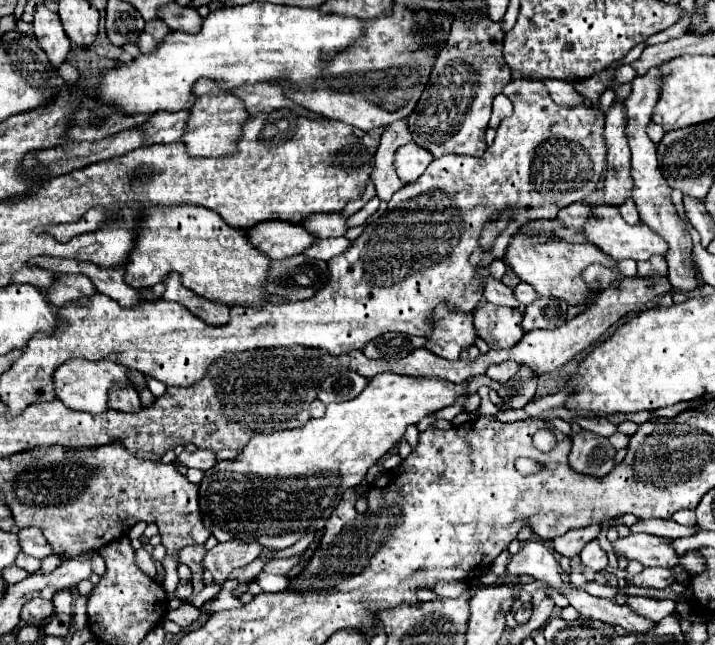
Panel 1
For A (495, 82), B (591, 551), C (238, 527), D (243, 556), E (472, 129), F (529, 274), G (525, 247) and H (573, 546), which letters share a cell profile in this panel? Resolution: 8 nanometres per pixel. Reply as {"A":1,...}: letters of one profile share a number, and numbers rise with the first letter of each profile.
{"A":1,"B":2,"C":3,"D":4,"E":1,"F":5,"G":5,"H":6}

